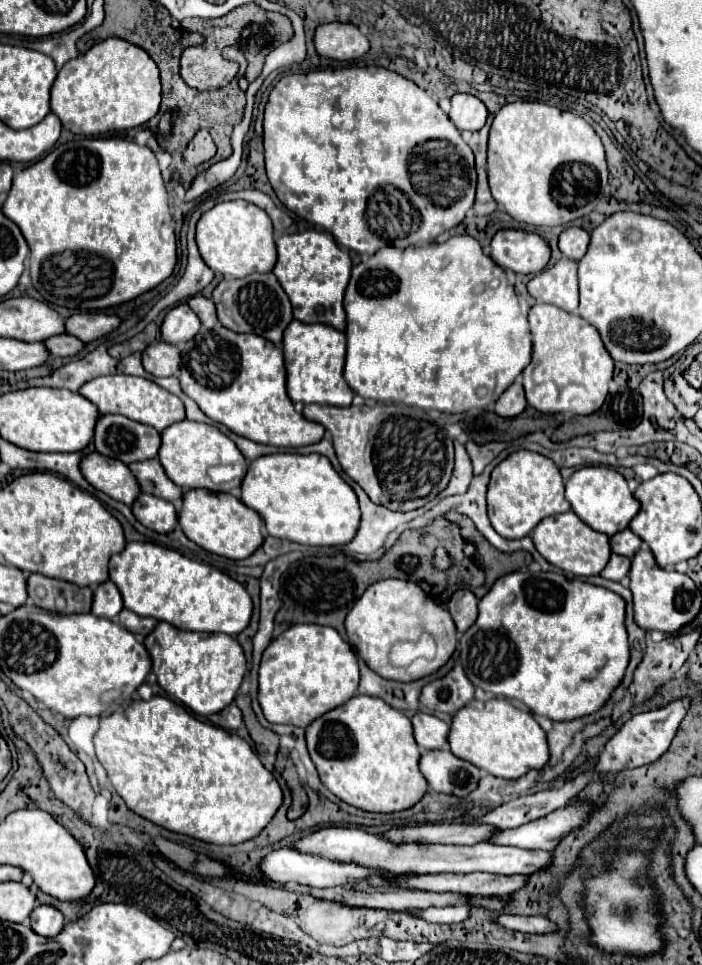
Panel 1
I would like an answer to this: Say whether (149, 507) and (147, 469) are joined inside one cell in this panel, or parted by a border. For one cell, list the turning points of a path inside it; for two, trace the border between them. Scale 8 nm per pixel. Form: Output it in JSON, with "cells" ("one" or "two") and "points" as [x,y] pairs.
{"cells":"two","points":[[141,493],[151,494],[151,497],[162,498],[163,501],[171,502],[175,507],[178,508]]}

